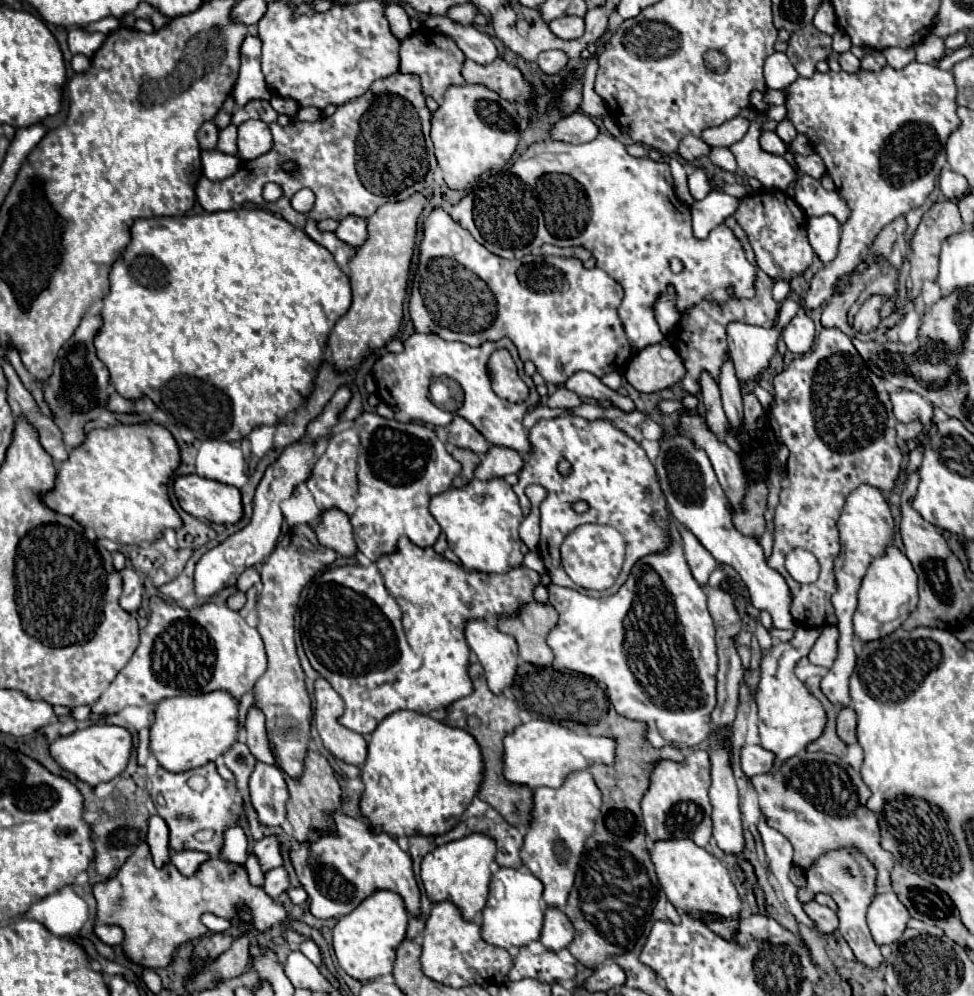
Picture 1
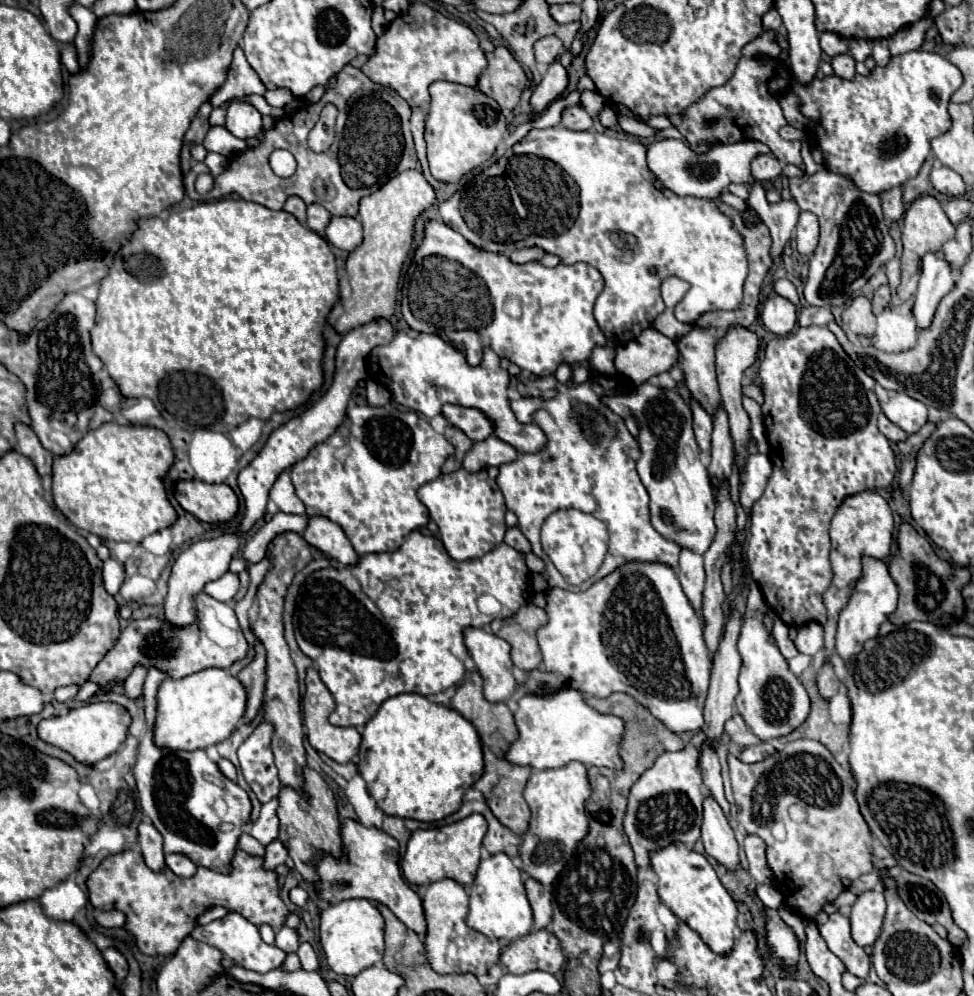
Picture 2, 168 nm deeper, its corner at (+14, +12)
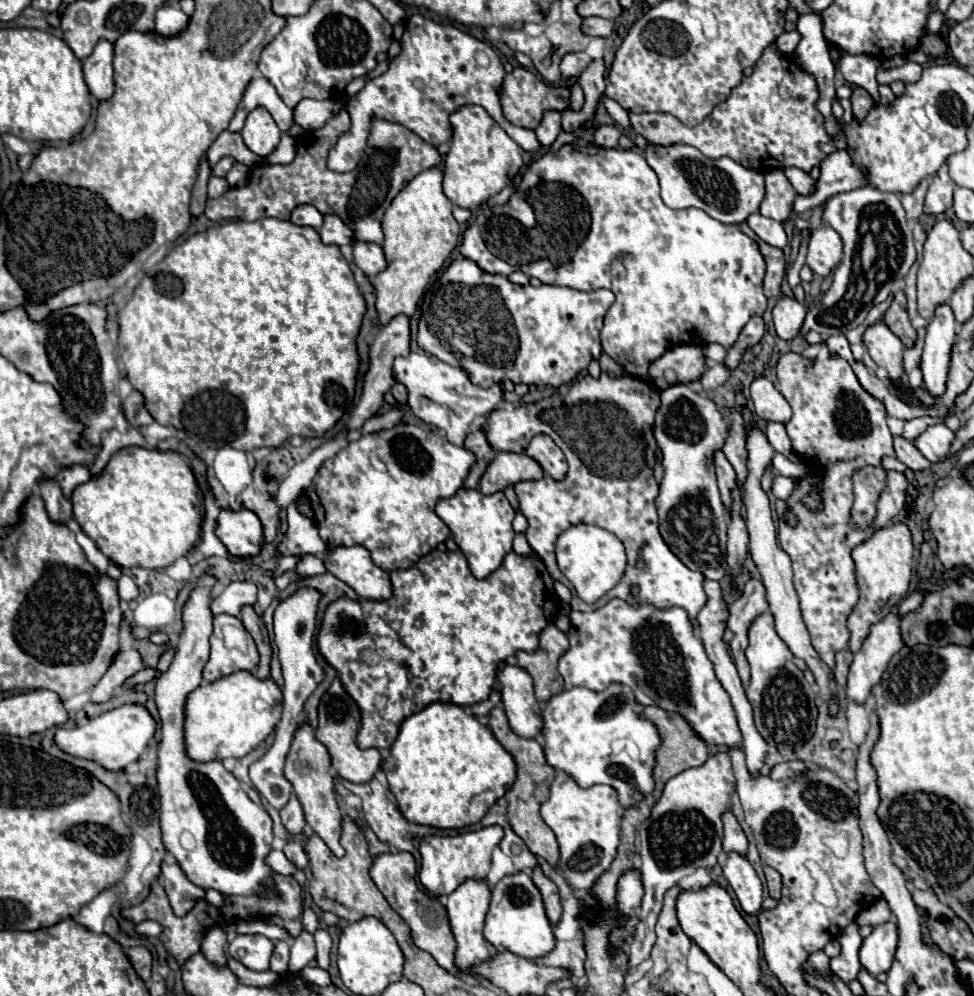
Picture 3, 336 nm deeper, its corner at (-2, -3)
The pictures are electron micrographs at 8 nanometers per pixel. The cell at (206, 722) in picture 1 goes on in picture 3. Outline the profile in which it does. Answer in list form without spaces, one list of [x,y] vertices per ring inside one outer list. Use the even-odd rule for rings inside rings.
[[[234,672],[224,676],[212,684],[202,684],[196,688],[186,704],[184,704],[184,746],[188,758],[194,762],[210,762],[210,760],[224,760],[224,758],[242,758],[252,752],[266,736],[274,730],[282,714],[282,692],[274,684],[274,680],[258,680],[250,672]]]

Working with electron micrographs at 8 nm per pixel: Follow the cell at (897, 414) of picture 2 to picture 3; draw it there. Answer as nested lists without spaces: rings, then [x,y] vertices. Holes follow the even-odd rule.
[[[938,422],[938,424],[928,426],[914,440],[914,444],[932,464],[936,464],[948,456],[948,448],[950,448],[952,440],[954,440],[954,432],[950,428],[946,428],[946,424]]]

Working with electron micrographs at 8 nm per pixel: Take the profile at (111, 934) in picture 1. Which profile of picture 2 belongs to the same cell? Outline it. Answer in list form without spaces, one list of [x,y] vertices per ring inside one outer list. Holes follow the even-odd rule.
[[[104,911],[96,917],[102,927],[122,927],[126,923],[126,915],[120,911]]]

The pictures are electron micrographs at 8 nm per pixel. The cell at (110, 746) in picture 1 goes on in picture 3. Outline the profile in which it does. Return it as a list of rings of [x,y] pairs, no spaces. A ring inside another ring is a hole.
[[[126,704],[126,706],[120,706],[116,710],[110,710],[98,718],[90,720],[86,726],[78,726],[78,728],[70,728],[70,730],[58,728],[54,740],[62,752],[76,756],[76,758],[92,760],[106,770],[118,772],[124,766],[128,766],[130,762],[136,762],[140,758],[148,740],[154,736],[154,730],[156,730],[156,722],[152,720],[152,716],[148,714],[148,710],[144,706]]]

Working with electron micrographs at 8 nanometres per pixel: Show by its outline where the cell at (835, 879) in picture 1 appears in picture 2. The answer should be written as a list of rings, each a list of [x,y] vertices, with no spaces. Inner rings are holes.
[[[834,913],[830,915],[828,923],[824,925],[818,925],[818,931],[820,935],[824,937],[828,949],[840,957],[840,961],[846,965],[846,969],[860,977],[860,979],[866,979],[868,977],[868,969],[870,969],[870,957],[866,955],[866,951],[862,947],[858,947],[854,941],[852,941],[852,935],[850,935],[850,921],[846,915],[842,913]]]

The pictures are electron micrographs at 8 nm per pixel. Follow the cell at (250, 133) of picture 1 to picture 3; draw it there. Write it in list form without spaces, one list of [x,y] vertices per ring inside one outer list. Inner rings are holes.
[[[256,108],[248,114],[246,118],[246,124],[242,128],[242,138],[244,138],[244,144],[258,156],[268,156],[278,140],[280,140],[280,128],[276,126],[276,122],[272,120],[270,112],[266,108]]]

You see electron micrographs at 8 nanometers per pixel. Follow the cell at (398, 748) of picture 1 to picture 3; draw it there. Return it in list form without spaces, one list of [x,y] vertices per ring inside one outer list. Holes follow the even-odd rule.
[[[434,702],[402,722],[398,738],[390,748],[390,756],[382,762],[382,770],[388,778],[390,792],[394,794],[402,816],[408,822],[442,830],[464,828],[480,822],[488,808],[500,796],[504,796],[516,778],[514,758],[502,748],[490,728],[480,724],[474,716],[466,714],[460,706],[442,702]]]

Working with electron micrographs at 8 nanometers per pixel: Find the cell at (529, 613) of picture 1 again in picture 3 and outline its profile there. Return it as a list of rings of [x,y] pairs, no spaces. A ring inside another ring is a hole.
[[[554,624],[540,632],[540,646],[534,652],[516,652],[516,662],[534,678],[536,698],[546,702],[562,688],[562,676],[558,674],[558,658],[568,650],[568,638]]]

